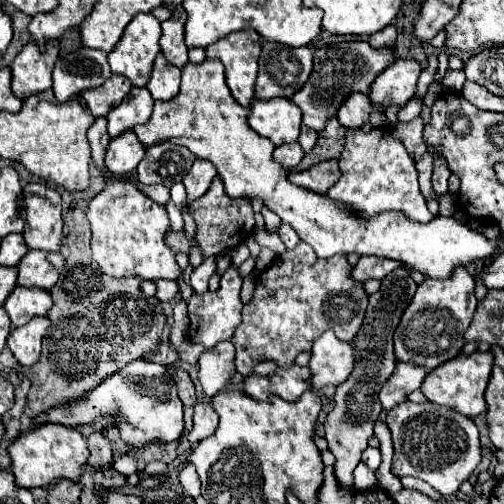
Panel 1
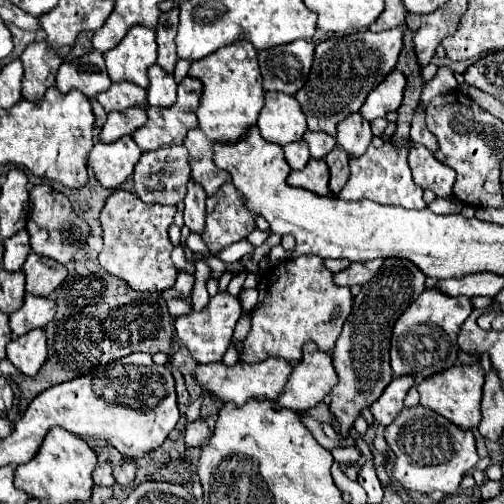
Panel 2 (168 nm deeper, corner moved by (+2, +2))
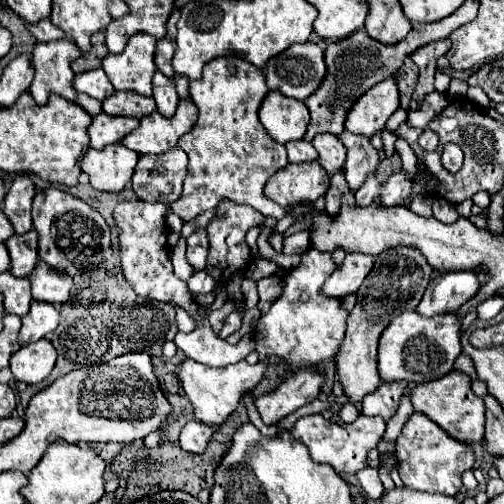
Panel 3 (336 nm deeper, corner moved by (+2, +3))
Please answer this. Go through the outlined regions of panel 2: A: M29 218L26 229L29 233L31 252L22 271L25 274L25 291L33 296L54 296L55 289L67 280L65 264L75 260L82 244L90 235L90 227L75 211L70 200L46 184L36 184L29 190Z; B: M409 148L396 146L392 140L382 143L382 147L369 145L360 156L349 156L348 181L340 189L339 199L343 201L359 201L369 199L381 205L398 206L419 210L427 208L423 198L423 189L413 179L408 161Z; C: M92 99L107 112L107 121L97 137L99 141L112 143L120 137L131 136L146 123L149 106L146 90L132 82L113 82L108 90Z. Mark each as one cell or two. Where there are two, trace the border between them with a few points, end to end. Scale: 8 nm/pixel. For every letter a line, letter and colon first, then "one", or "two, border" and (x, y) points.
A: two, border (31, 252), (48, 256), (64, 265)
B: one
C: two, border (145, 108), (135, 106), (121, 110), (112, 110), (107, 113)

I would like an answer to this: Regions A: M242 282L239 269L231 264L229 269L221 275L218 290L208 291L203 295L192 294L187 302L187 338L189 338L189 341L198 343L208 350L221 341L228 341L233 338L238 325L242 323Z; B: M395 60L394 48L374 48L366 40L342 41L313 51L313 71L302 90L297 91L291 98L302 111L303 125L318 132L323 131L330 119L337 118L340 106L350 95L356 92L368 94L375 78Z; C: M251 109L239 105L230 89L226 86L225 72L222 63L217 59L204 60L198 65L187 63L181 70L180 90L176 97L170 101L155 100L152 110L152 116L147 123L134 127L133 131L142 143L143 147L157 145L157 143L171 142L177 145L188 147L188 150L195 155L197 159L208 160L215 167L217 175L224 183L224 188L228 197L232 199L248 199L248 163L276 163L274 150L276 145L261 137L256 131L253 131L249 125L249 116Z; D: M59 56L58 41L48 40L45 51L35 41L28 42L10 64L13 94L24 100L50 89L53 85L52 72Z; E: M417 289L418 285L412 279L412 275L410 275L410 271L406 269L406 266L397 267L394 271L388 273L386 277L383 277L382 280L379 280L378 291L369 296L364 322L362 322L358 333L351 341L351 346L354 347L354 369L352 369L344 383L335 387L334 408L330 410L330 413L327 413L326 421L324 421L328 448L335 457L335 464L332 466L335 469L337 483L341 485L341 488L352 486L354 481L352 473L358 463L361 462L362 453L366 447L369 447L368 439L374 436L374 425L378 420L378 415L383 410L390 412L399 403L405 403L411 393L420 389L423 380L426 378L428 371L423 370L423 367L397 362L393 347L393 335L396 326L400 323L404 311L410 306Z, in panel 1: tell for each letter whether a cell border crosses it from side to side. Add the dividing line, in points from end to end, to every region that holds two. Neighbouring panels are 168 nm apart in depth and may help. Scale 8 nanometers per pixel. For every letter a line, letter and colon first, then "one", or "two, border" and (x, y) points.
A: one
B: one
C: one
D: one
E: two, border (397, 362), (392, 374), (378, 393), (378, 400), (382, 410)

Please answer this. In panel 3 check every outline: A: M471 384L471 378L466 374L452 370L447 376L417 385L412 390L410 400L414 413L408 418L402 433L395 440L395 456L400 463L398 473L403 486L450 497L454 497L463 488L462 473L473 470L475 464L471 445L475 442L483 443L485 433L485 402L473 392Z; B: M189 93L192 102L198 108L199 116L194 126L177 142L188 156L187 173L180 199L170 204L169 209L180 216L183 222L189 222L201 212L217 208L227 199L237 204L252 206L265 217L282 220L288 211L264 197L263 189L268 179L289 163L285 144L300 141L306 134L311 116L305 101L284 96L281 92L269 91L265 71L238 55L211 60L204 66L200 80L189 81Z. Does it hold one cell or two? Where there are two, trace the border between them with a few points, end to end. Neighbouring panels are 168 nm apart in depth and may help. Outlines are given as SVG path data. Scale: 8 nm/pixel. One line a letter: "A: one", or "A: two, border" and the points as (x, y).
A: two, border (414, 412), (418, 411), (426, 415), (454, 439), (470, 445)
B: two, border (269, 91), (259, 105), (258, 119), (263, 128), (277, 142), (284, 145)

